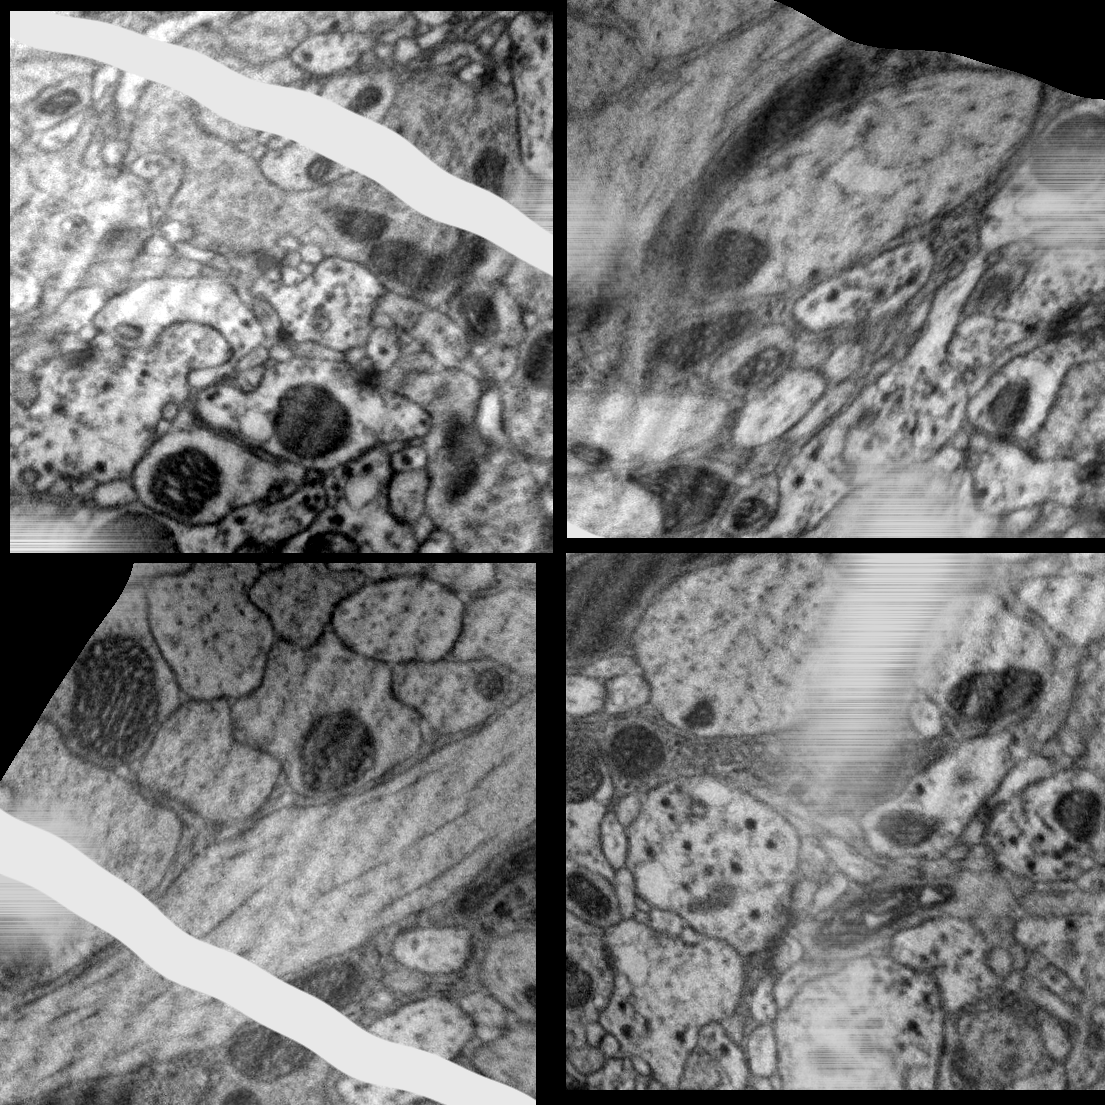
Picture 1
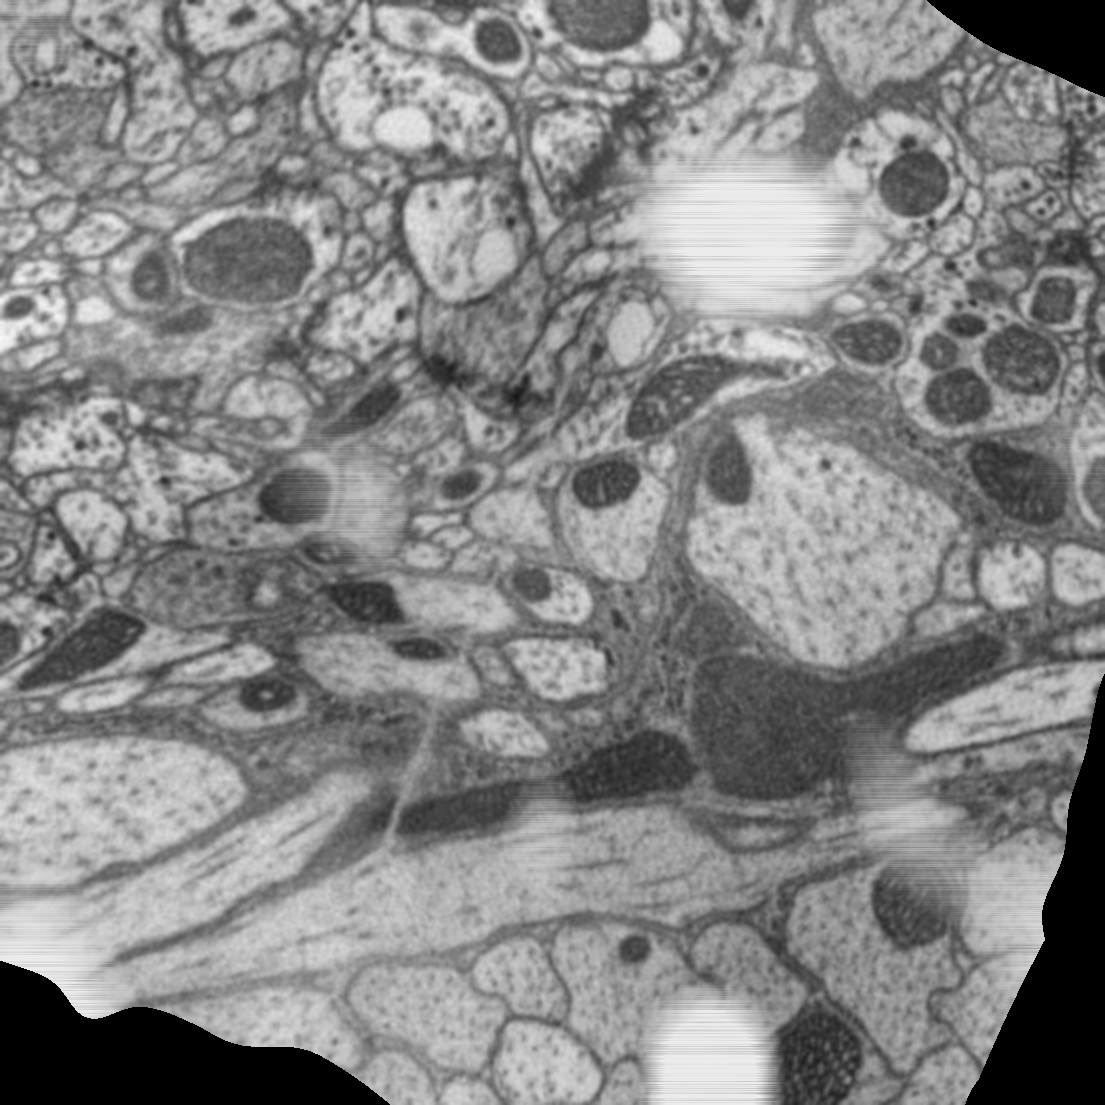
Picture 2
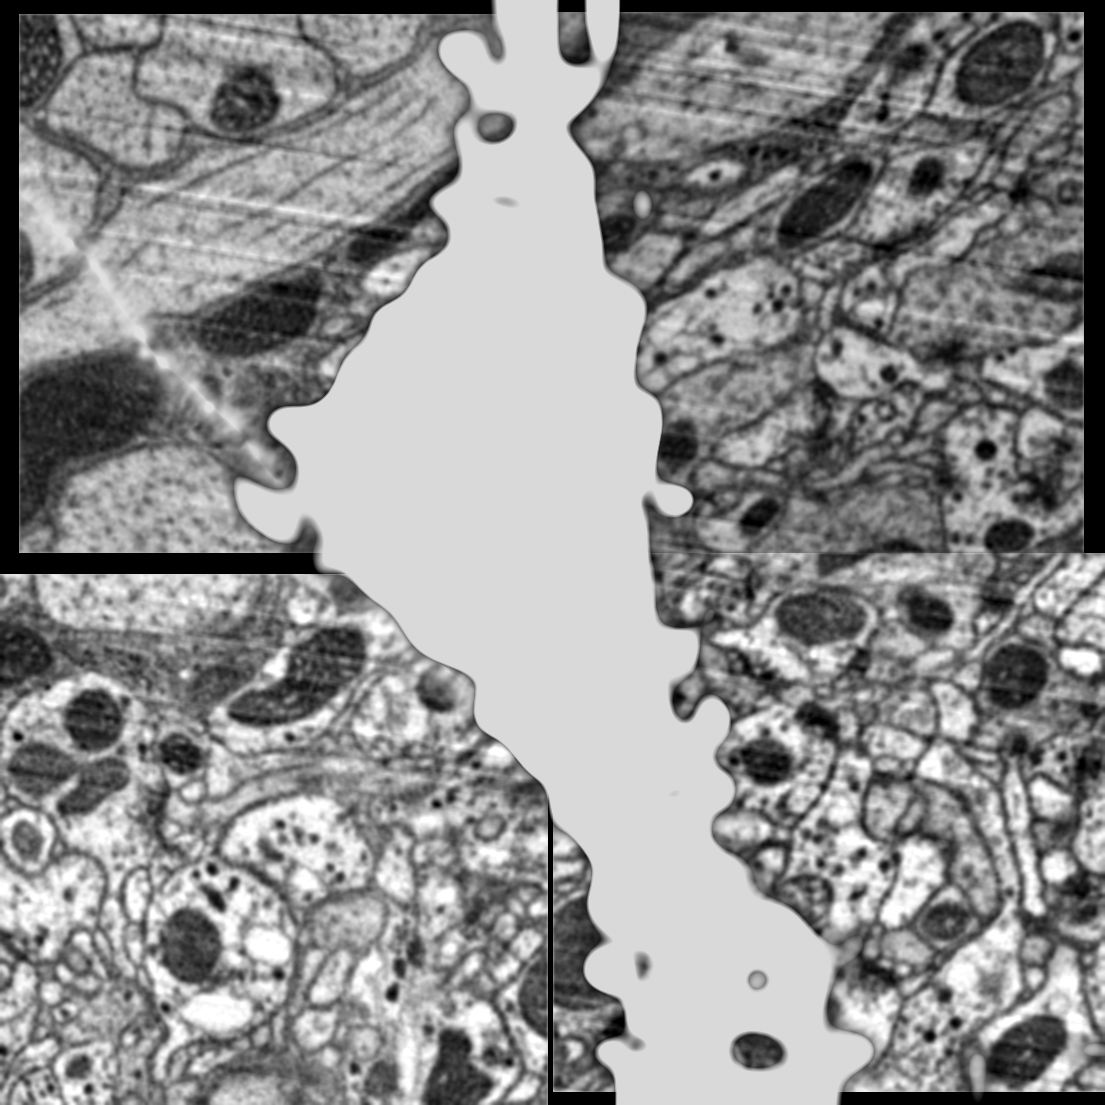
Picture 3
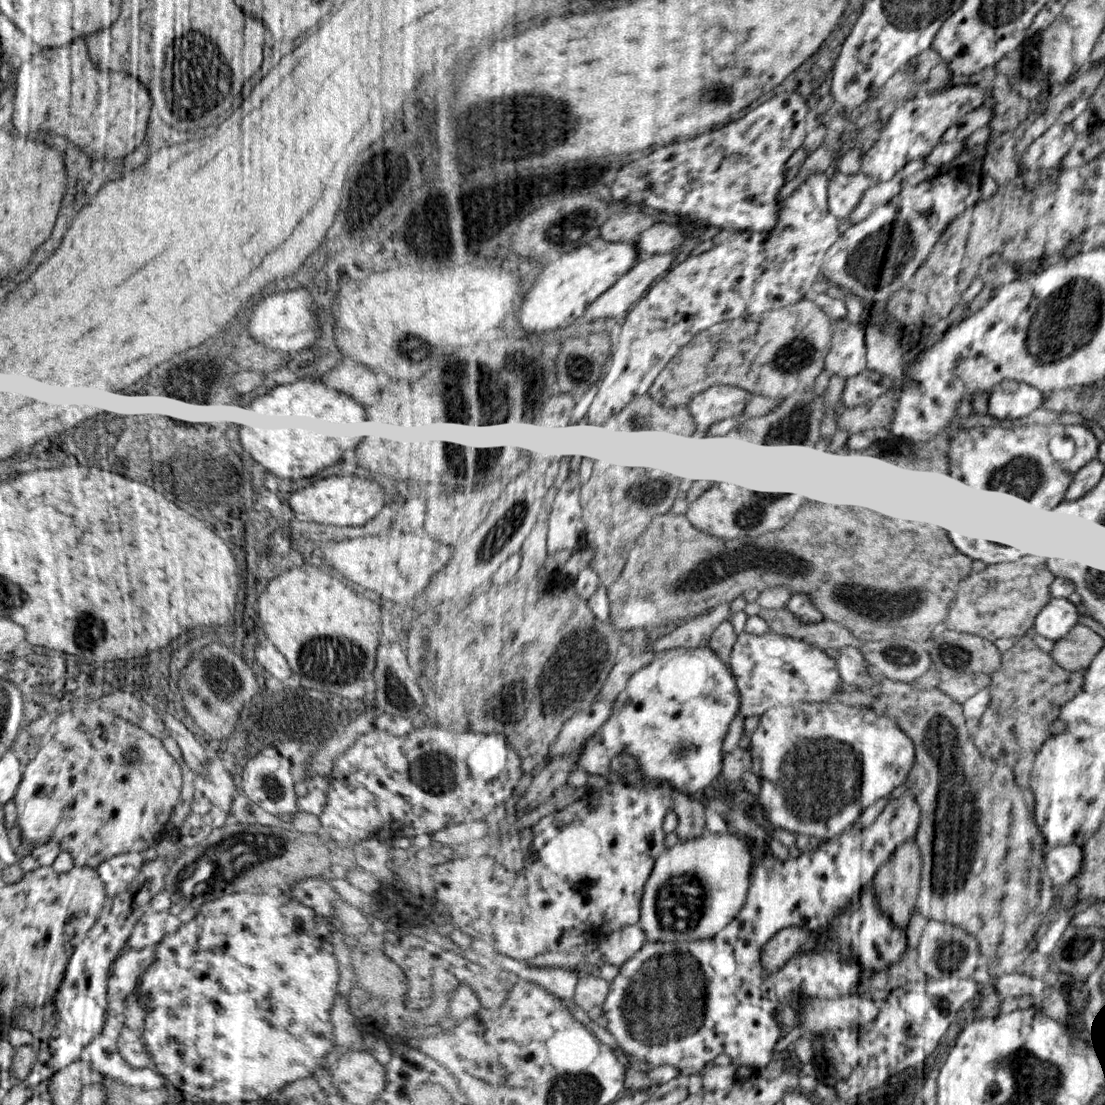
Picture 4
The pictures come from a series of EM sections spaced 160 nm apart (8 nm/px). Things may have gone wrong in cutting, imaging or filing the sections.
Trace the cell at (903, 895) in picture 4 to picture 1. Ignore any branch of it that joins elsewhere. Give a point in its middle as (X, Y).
(410, 490)

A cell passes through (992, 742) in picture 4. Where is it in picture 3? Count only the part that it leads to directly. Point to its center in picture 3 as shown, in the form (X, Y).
(1027, 699)

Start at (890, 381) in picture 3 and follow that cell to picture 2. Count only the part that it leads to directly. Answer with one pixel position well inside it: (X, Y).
(94, 523)

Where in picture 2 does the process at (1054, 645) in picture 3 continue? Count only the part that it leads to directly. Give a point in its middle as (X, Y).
(57, 216)

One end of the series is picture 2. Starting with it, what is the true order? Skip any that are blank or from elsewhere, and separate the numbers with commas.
2, 3, 1, 4

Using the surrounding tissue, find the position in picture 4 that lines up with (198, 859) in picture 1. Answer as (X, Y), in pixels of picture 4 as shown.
(83, 223)

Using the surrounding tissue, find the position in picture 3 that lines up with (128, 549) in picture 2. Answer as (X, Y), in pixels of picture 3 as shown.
(807, 333)

